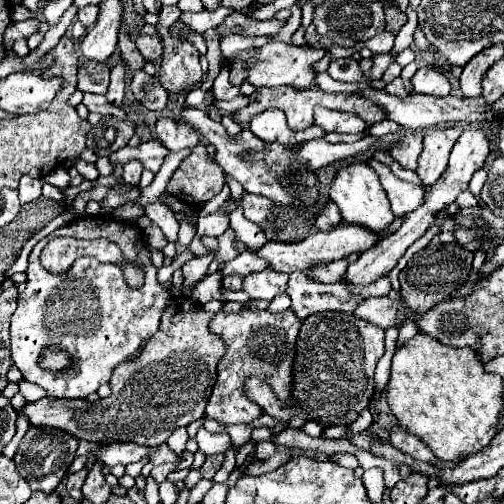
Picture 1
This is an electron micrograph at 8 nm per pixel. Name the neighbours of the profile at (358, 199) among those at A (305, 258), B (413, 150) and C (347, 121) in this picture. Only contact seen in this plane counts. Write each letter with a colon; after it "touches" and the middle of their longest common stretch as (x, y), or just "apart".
A: touches (363, 227)
B: apart
C: apart

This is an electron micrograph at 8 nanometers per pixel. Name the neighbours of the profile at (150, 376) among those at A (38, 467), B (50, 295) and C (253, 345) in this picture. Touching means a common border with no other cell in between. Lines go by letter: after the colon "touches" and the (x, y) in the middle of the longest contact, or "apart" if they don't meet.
A: touches (57, 428)
B: touches (145, 342)
C: touches (217, 362)

